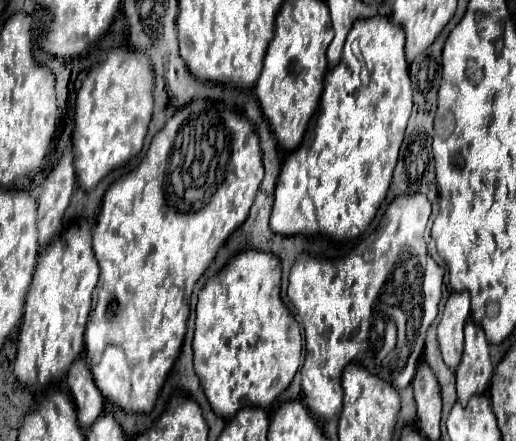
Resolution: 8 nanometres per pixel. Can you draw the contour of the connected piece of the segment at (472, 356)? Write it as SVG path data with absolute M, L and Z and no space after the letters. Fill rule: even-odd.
M468 320L464 326L464 354L456 368L458 400L466 404L472 394L486 392L490 378L492 362L488 340L484 332L478 328L478 324L474 324L474 320Z

